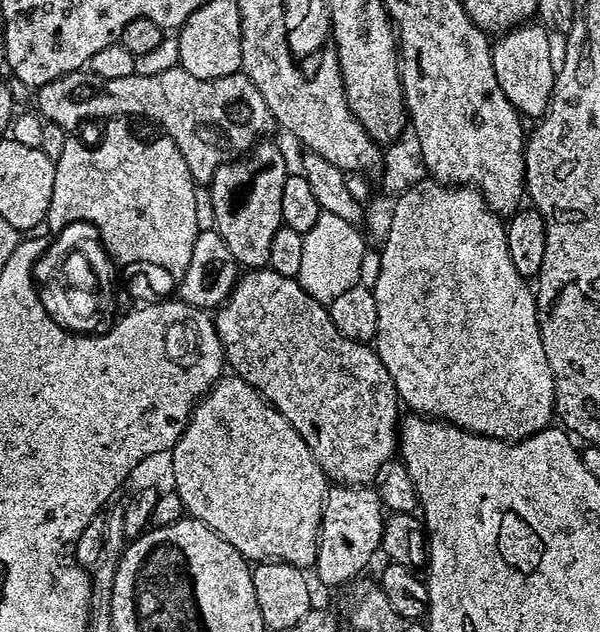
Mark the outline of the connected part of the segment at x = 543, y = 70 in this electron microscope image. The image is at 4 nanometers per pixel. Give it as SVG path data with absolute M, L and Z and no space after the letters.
M527 22L499 35L493 41L490 53L492 66L496 70L496 82L500 82L504 98L508 98L508 102L512 102L514 109L523 117L540 118L545 115L546 107L550 105L556 75L549 56L551 41L551 33L538 22Z

